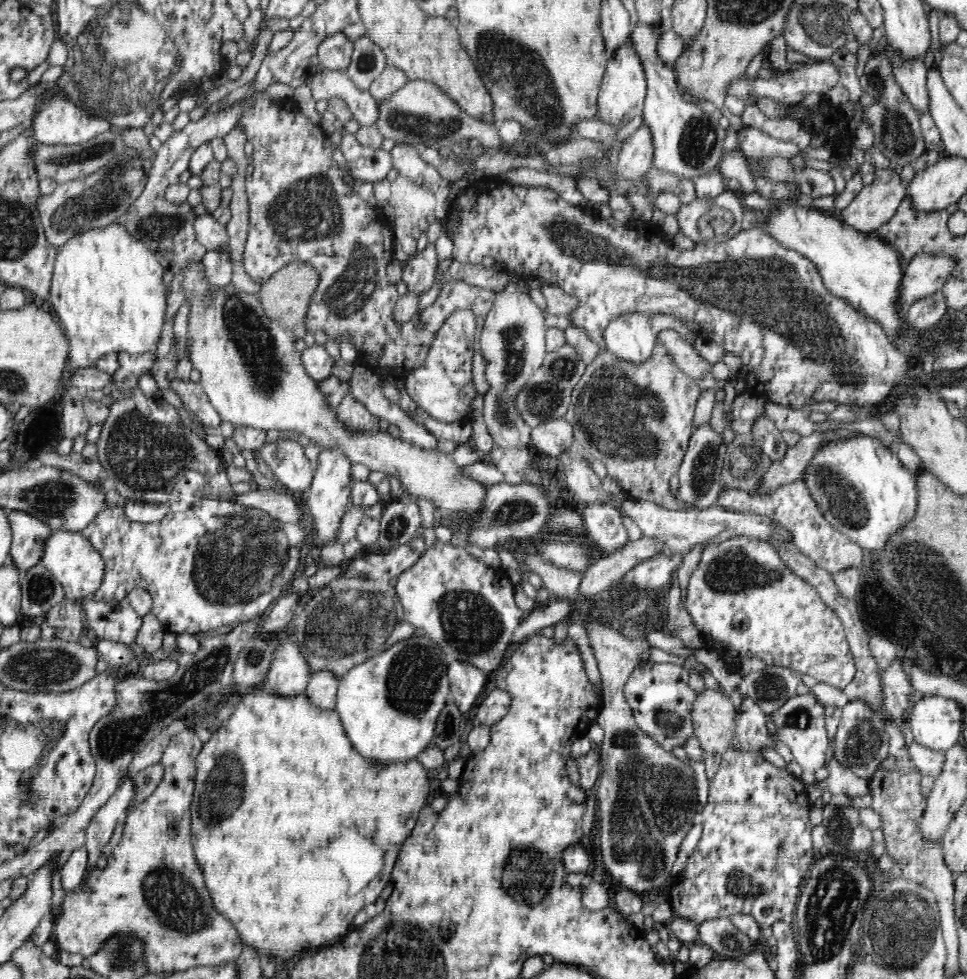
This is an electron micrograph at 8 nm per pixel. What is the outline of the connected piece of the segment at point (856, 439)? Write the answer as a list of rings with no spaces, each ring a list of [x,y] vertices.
[[[870,435],[836,438],[824,444],[801,476],[826,521],[830,521],[845,538],[867,550],[884,550],[888,538],[916,516],[918,488],[915,473],[902,465],[898,455]]]

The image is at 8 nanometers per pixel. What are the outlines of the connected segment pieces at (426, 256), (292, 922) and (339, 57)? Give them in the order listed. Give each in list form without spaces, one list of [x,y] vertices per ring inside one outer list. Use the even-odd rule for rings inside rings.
[[[428,243],[424,250],[408,261],[401,274],[408,292],[415,293],[419,298],[426,293],[435,282],[434,275],[439,261],[435,243]]]
[[[264,683],[258,688],[259,690],[240,694],[242,702],[238,708],[218,730],[213,731],[200,754],[194,758],[196,785],[191,804],[191,840],[195,857],[203,870],[203,879],[211,902],[215,910],[235,926],[243,944],[256,948],[258,954],[268,956],[272,960],[290,960],[300,956],[302,952],[330,946],[332,942],[345,938],[354,914],[380,896],[380,890],[384,890],[390,880],[402,844],[411,836],[419,812],[427,804],[429,779],[432,774],[417,758],[406,762],[390,762],[387,766],[381,763],[373,764],[351,746],[335,708],[328,711],[318,710],[310,703],[305,693],[286,698],[270,693]]]
[[[342,32],[332,34],[318,46],[319,62],[328,70],[345,71],[350,66],[354,43]]]

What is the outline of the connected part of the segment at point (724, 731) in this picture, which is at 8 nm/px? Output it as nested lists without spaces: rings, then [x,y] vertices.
[[[705,688],[697,696],[692,712],[694,735],[706,753],[724,753],[734,738],[736,708],[722,690]]]

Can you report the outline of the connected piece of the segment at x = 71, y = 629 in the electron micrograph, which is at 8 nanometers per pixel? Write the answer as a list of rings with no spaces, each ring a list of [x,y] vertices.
[[[66,599],[44,615],[50,627],[56,629],[57,638],[78,642],[87,633],[82,603]]]

